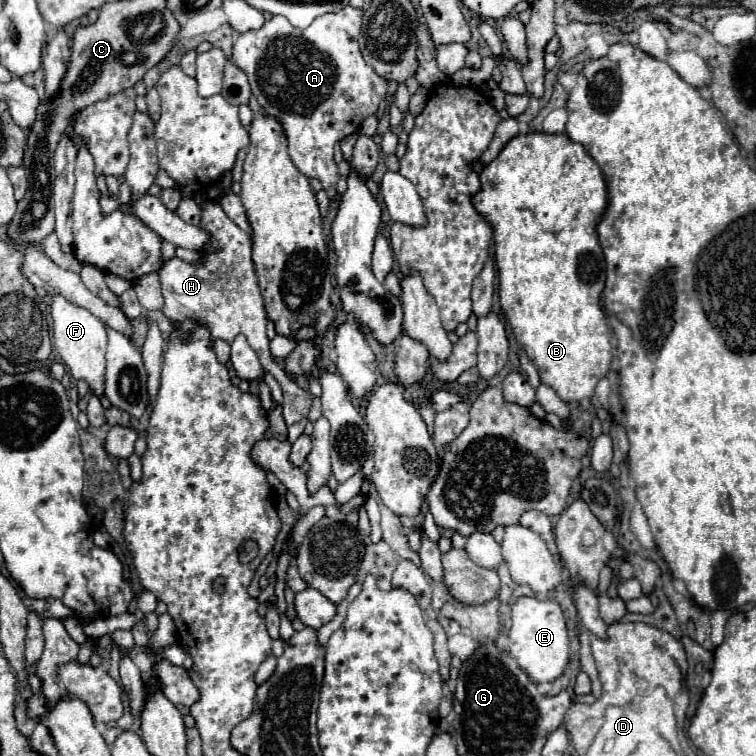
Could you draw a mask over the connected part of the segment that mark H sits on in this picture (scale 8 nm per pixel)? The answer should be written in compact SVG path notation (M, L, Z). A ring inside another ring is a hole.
M209 200L203 204L201 210L201 228L211 234L211 242L203 252L203 258L199 264L187 264L179 258L173 258L163 264L159 270L161 276L161 288L165 296L163 312L165 316L179 324L185 318L195 318L201 324L205 324L211 330L211 338L233 342L237 334L245 334L249 346L257 352L259 362L265 372L273 374L273 378L279 382L283 390L283 418L287 426L299 422L309 414L311 408L311 394L307 394L305 388L301 388L295 378L291 378L271 356L269 352L269 338L265 332L267 314L263 306L263 296L259 292L257 274L251 260L251 236L243 232L235 222L227 218L223 208Z

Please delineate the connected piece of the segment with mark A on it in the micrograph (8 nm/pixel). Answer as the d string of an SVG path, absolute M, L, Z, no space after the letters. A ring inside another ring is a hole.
M345 6L337 14L319 16L309 28L297 30L285 16L273 16L259 30L249 30L241 34L233 46L233 62L247 74L251 92L263 106L263 110L283 124L285 136L289 140L289 156L293 164L309 178L319 178L323 190L333 200L337 194L339 170L333 160L335 142L359 130L361 122L373 116L379 102L387 96L387 80L381 78L361 56L357 38L361 32L363 12Z

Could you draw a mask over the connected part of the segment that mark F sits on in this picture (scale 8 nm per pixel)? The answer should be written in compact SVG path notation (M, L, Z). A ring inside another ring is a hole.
M61 294L51 296L51 318L53 318L53 346L65 366L69 366L73 378L83 378L91 390L101 396L105 388L105 348L107 332L105 324L89 314L89 310L67 302Z

